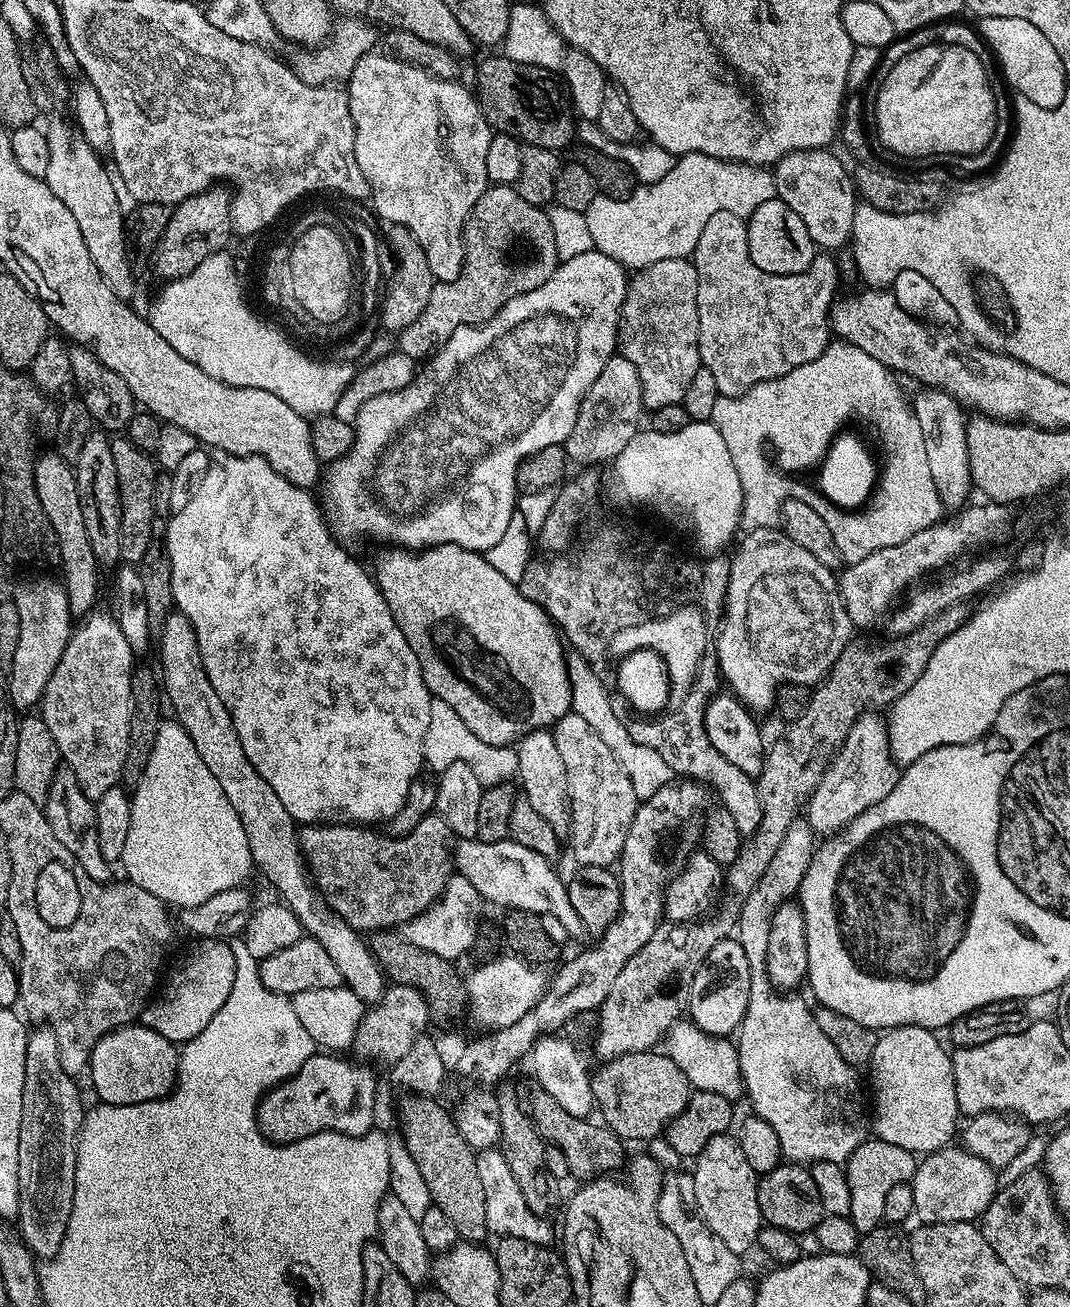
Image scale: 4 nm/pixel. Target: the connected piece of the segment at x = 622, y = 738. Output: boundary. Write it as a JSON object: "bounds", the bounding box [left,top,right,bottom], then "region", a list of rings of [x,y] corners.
{"bounds":[567,654,674,801],"region":[[[579,654],[569,655],[567,662],[568,681],[572,687],[572,711],[577,712],[582,718],[586,718],[586,722],[590,722],[590,726],[594,726],[594,730],[606,742],[606,746],[610,746],[610,750],[618,758],[622,770],[626,770],[626,774],[630,778],[630,786],[634,786],[637,801],[649,800],[651,796],[658,794],[658,790],[669,787],[674,780],[674,773],[670,770],[670,766],[666,766],[666,761],[661,755],[654,754],[654,750],[650,750],[650,746],[642,746],[638,742],[634,742],[634,738],[630,738],[624,720],[612,708],[610,695],[608,696],[607,690],[604,689],[603,682],[596,677],[599,675],[594,671],[592,665]]]}

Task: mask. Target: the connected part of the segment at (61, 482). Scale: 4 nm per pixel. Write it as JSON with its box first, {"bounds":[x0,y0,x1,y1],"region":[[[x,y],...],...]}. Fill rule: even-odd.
{"bounds":[34,450,102,618],"region":[[[48,450],[37,455],[34,478],[38,486],[38,502],[42,502],[42,510],[46,510],[46,518],[50,518],[50,526],[54,526],[54,534],[58,538],[58,571],[61,572],[59,575],[66,590],[66,598],[70,602],[70,614],[74,618],[83,618],[97,607],[96,595],[100,592],[102,568],[94,549],[90,547],[90,537],[86,534],[82,502],[78,498],[76,473],[69,461],[62,459],[54,450]]]}

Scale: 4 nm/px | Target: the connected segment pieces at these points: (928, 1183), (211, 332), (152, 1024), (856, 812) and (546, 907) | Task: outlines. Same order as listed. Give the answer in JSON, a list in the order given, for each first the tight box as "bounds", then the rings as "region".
[{"bounds":[910,1146,1000,1226],"region":[[[963,1146],[929,1152],[919,1161],[910,1184],[920,1222],[931,1226],[952,1221],[972,1222],[984,1215],[1000,1188],[997,1169]]]},{"bounds":[150,261,353,418],"region":[[[202,261],[185,277],[167,281],[152,304],[150,322],[154,330],[158,330],[158,334],[162,334],[162,338],[166,338],[166,342],[170,342],[170,346],[174,346],[174,350],[178,350],[182,358],[186,358],[186,362],[194,362],[198,370],[206,370],[210,378],[221,380],[230,386],[270,390],[270,394],[278,394],[278,398],[282,398],[286,406],[305,418],[332,414],[338,398],[341,398],[343,391],[353,380],[348,368],[317,368],[316,364],[301,359],[280,336],[269,332],[268,328],[260,327],[245,311],[249,301],[241,291],[242,280],[234,280],[235,273],[230,272],[228,266],[216,268],[210,262]]]},{"bounds":[142,938,236,1042],"region":[[[220,938],[201,939],[189,950],[188,957],[169,974],[168,981],[166,976],[158,995],[145,1007],[142,1013],[144,1027],[153,1028],[173,1042],[193,1040],[206,1022],[222,1010],[222,1002],[230,998],[235,973],[236,953],[233,945]]]},{"bounds":[806,710,898,834],"region":[[[872,710],[860,713],[846,734],[843,744],[824,770],[820,785],[806,804],[806,819],[813,833],[835,834],[858,818],[870,806],[894,790],[898,783],[898,765],[892,758],[892,747],[888,741],[888,726],[883,715],[875,716]]]},{"bounds":[452,838,587,939],"region":[[[511,838],[489,841],[459,839],[452,853],[457,873],[471,882],[482,900],[484,898],[506,910],[520,909],[539,916],[555,916],[571,939],[587,937],[585,924],[570,902],[567,883],[552,868],[553,863],[549,857],[540,855]]]}]

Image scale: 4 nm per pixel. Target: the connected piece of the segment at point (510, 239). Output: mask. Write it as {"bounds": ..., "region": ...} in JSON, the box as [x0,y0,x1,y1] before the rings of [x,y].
{"bounds":[398,184,558,362],"region":[[[506,184],[489,186],[472,208],[467,223],[480,224],[480,234],[475,236],[474,241],[472,238],[465,241],[464,269],[454,282],[433,283],[430,302],[426,302],[426,310],[422,310],[422,314],[418,314],[418,318],[409,328],[404,328],[398,334],[399,352],[409,355],[415,362],[424,362],[435,356],[440,347],[452,337],[454,330],[489,320],[502,306],[506,306],[506,302],[510,302],[510,298],[542,286],[556,273],[558,257],[549,213],[539,204],[526,202],[526,198],[522,198],[522,194],[518,194],[515,187]]]}

